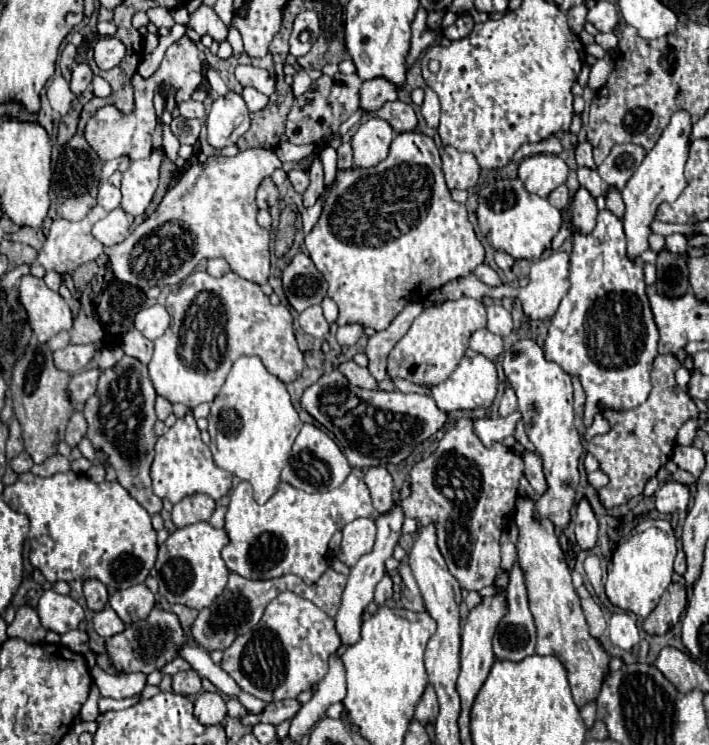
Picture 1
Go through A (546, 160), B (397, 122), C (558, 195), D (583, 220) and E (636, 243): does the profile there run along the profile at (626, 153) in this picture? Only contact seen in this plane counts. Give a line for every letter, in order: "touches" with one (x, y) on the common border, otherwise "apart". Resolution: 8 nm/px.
A: apart
B: apart
C: apart
D: apart
E: touches (634, 172)

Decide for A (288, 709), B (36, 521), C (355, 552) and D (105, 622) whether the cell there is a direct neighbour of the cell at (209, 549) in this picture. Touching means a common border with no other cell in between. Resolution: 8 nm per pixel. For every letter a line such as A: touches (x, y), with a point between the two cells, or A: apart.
A: apart
B: touches (156, 556)
C: apart
D: apart

